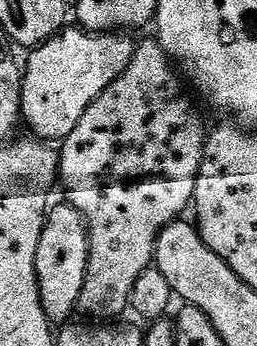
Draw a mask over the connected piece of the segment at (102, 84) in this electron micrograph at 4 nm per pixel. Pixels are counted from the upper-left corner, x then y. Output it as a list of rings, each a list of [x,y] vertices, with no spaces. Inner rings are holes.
[[[63,28],[54,37],[49,38],[40,46],[33,47],[30,54],[24,58],[24,69],[22,72],[22,116],[21,121],[27,126],[33,137],[47,143],[54,144],[59,140],[66,139],[80,124],[80,116],[88,112],[88,108],[99,96],[110,87],[117,78],[125,72],[134,55],[136,45],[133,37],[122,32],[107,32],[95,34],[81,28]]]

